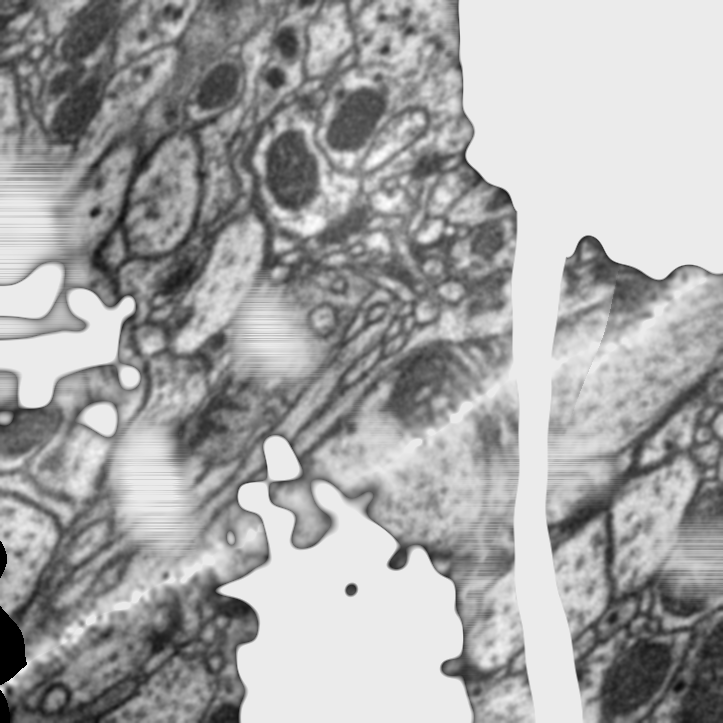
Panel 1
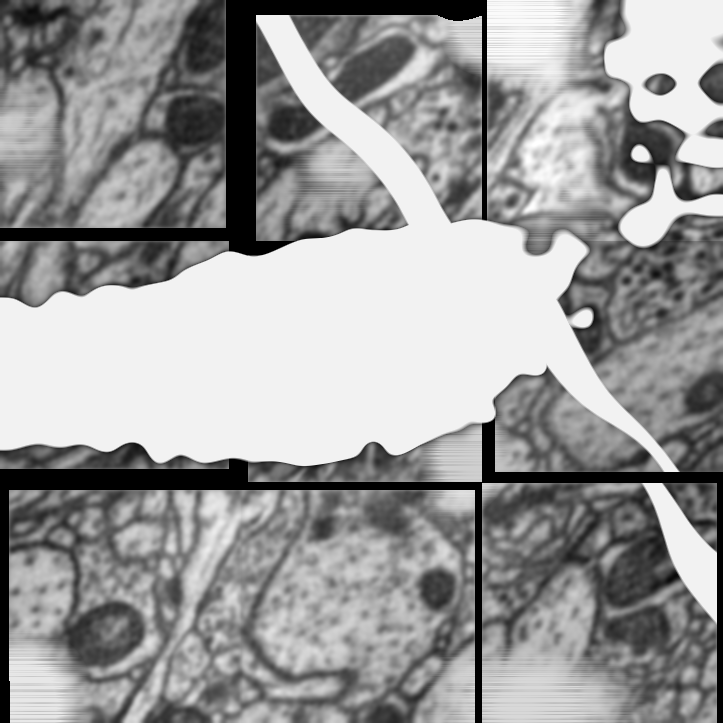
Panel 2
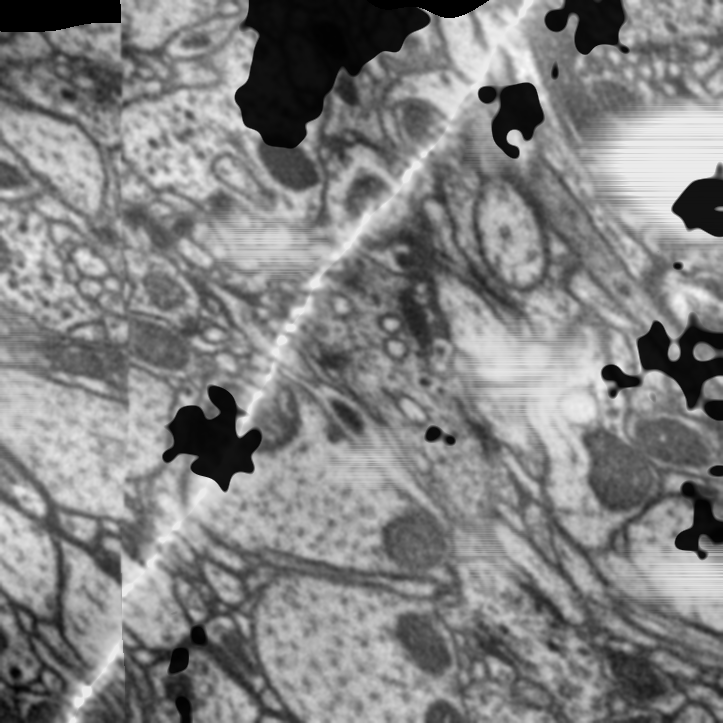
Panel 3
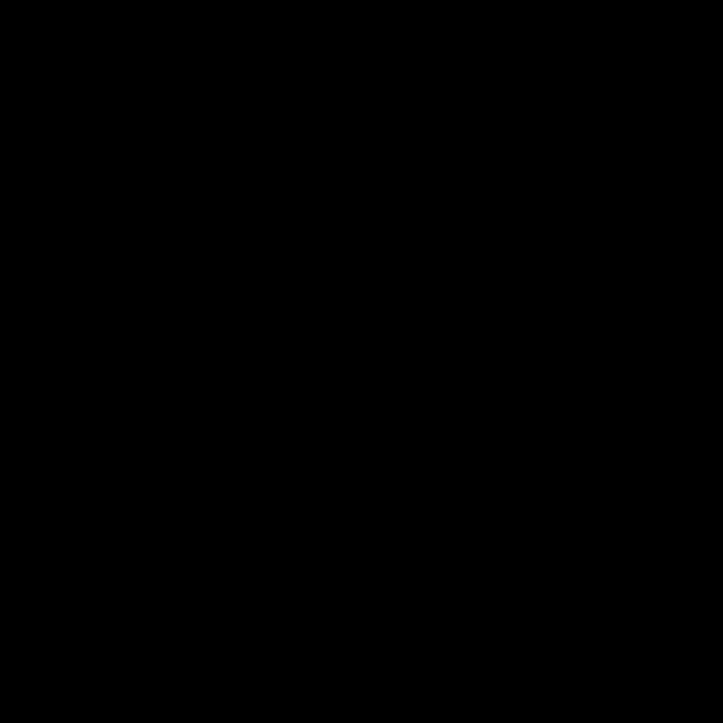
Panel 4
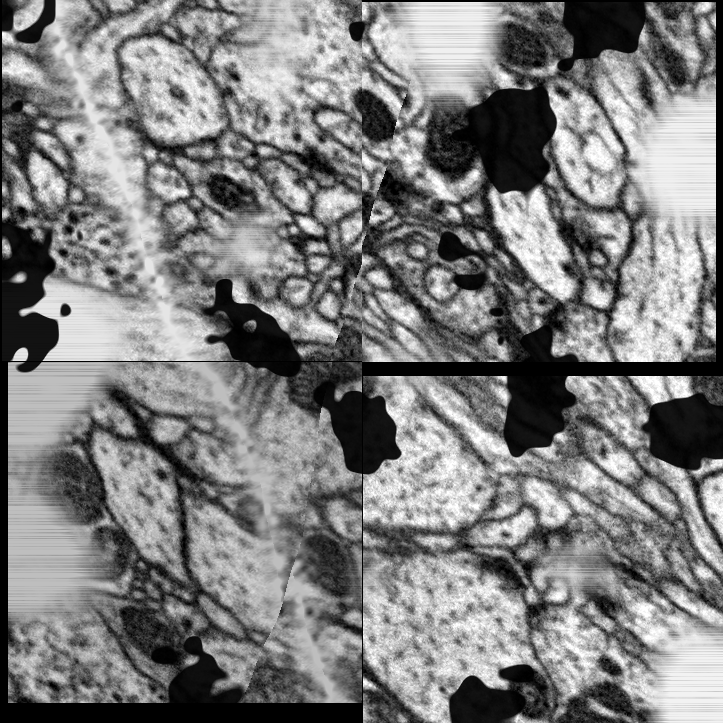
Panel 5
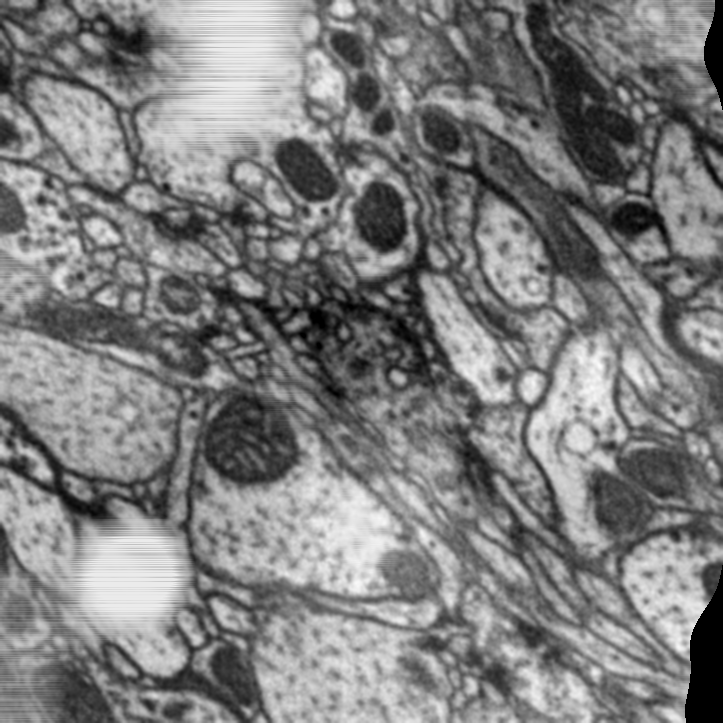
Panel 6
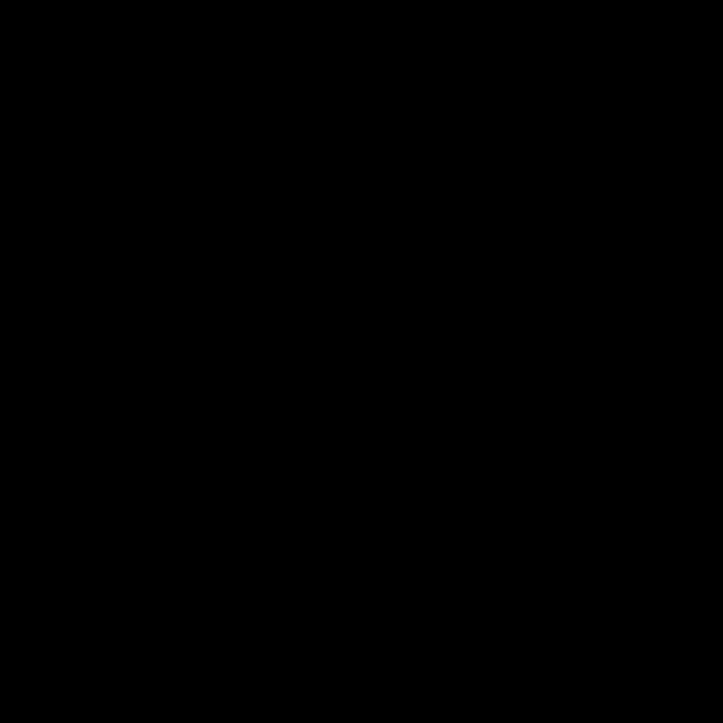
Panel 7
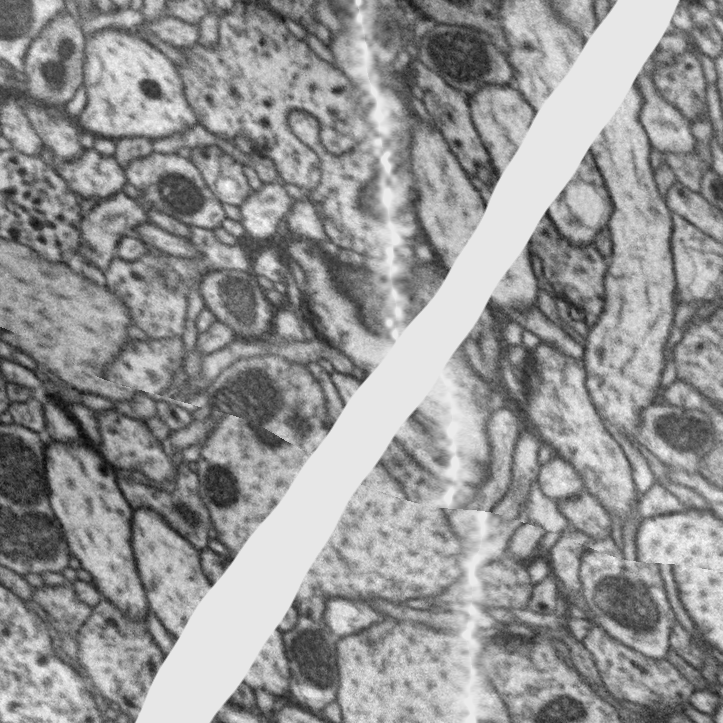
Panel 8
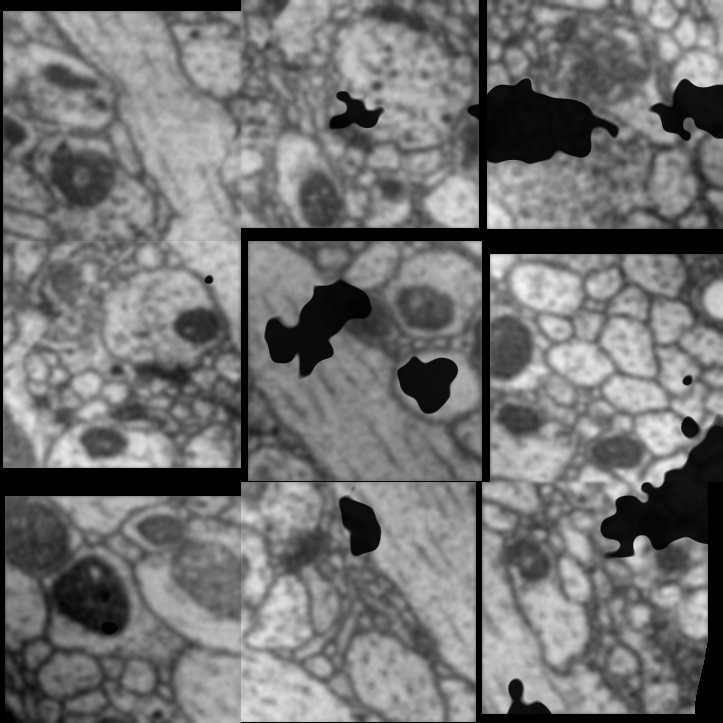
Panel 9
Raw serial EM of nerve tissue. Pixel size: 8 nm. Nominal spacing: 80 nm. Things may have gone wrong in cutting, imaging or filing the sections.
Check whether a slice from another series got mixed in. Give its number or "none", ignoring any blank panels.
9

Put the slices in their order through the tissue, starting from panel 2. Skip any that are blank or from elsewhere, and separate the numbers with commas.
2, 8, 5, 1, 6, 3

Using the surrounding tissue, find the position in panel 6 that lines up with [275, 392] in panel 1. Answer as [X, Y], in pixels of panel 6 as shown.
[406, 440]

